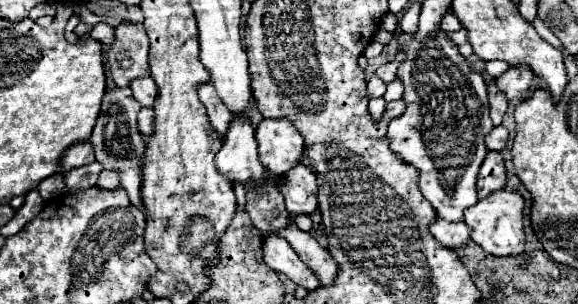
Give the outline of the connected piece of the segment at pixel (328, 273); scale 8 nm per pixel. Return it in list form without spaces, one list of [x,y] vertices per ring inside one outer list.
[[[290,219],[290,225],[276,231],[274,235],[280,235],[290,243],[290,247],[298,253],[298,257],[316,273],[316,277],[320,279],[322,285],[334,283],[336,261],[332,259],[328,249],[324,249],[308,231],[298,229],[296,223]]]

